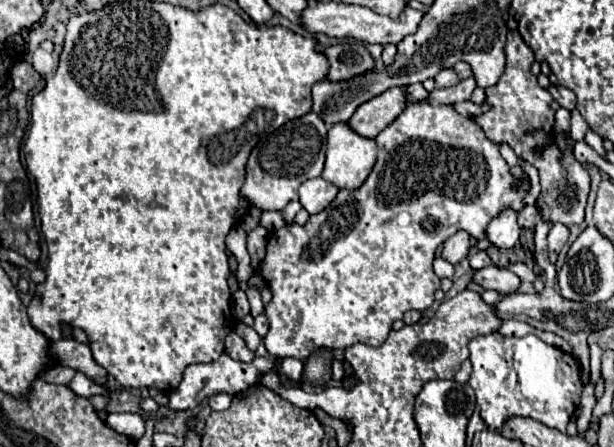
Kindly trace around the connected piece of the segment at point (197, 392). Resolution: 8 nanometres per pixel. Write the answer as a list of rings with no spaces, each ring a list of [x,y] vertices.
[[[221,354],[219,360],[209,362],[209,364],[193,364],[185,368],[185,378],[181,380],[181,384],[177,386],[177,390],[173,390],[169,394],[169,408],[173,410],[191,410],[195,408],[201,400],[209,398],[211,394],[217,392],[227,392],[227,394],[239,394],[241,390],[247,390],[249,386],[253,386],[257,382],[257,372],[265,372],[265,370],[275,370],[277,364],[269,358],[255,358],[251,364],[243,364],[237,360],[231,360],[227,354]]]

